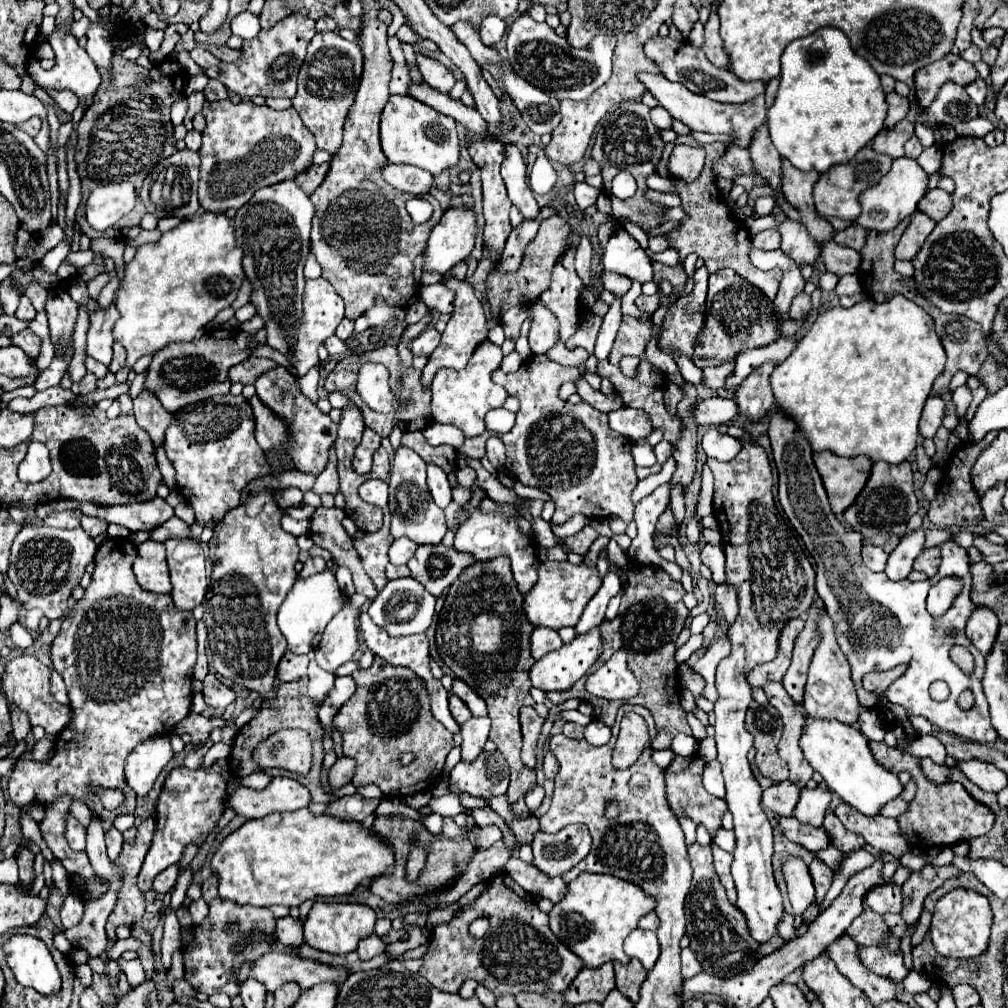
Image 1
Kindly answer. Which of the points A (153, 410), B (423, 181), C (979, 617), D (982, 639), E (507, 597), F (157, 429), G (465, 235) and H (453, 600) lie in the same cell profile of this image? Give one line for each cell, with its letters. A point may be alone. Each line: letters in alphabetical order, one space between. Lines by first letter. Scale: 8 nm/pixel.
A F
B
C D
E H
G

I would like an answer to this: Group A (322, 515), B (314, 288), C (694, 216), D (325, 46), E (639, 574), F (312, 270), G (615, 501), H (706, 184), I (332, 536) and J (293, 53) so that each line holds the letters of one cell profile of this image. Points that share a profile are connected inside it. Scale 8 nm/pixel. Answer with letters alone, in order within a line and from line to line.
A I
B
C H
D
E
F
G
J

